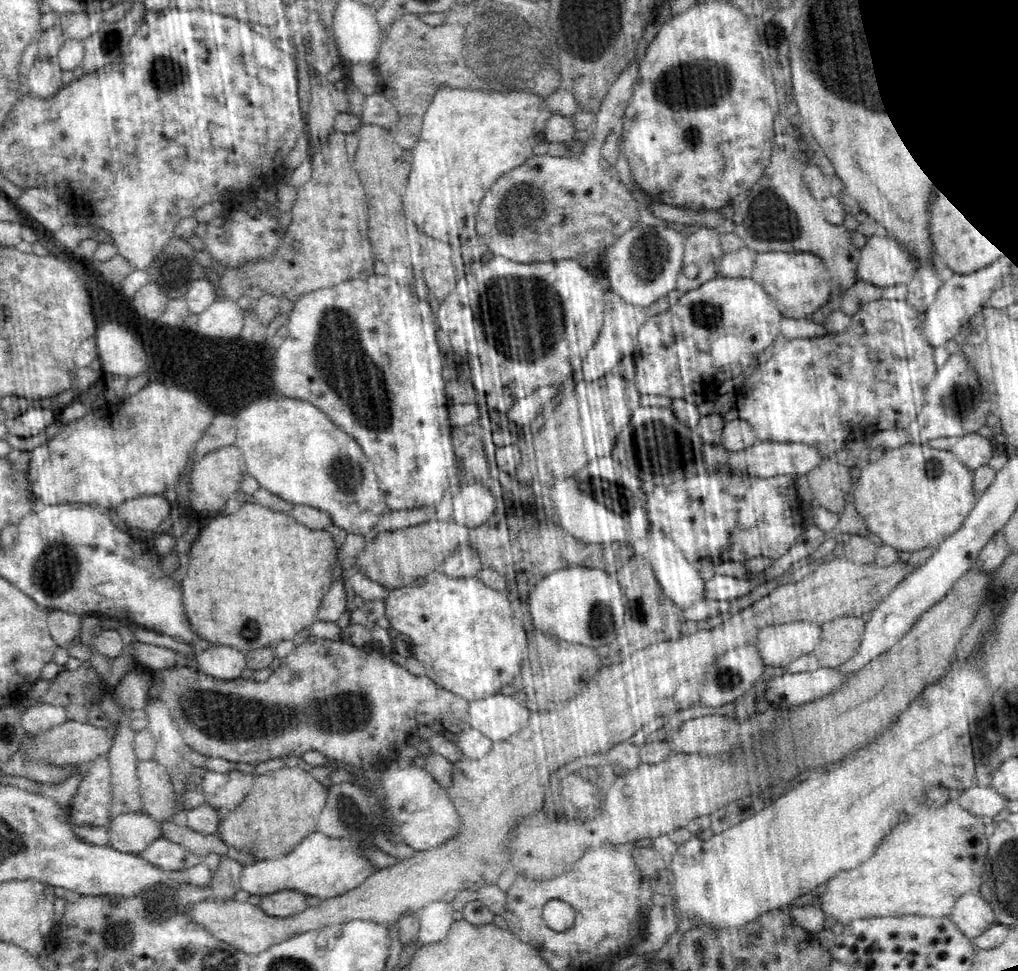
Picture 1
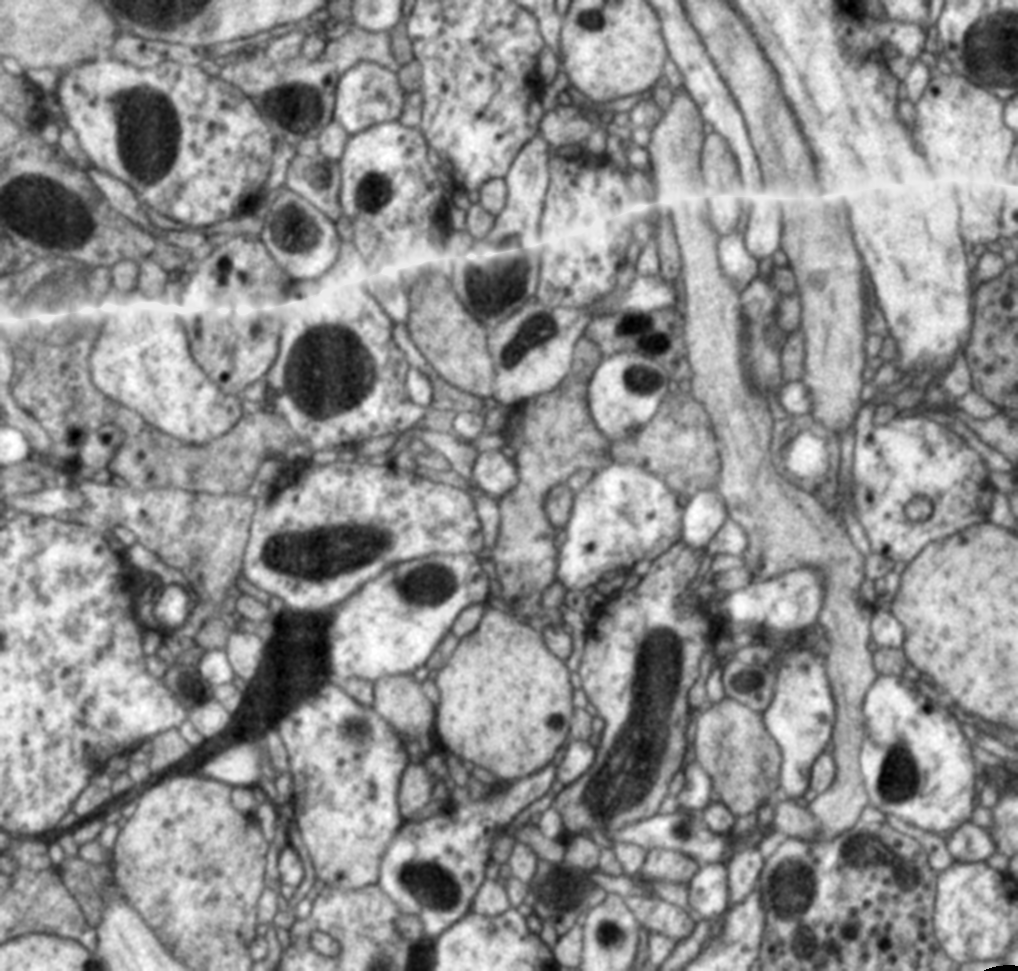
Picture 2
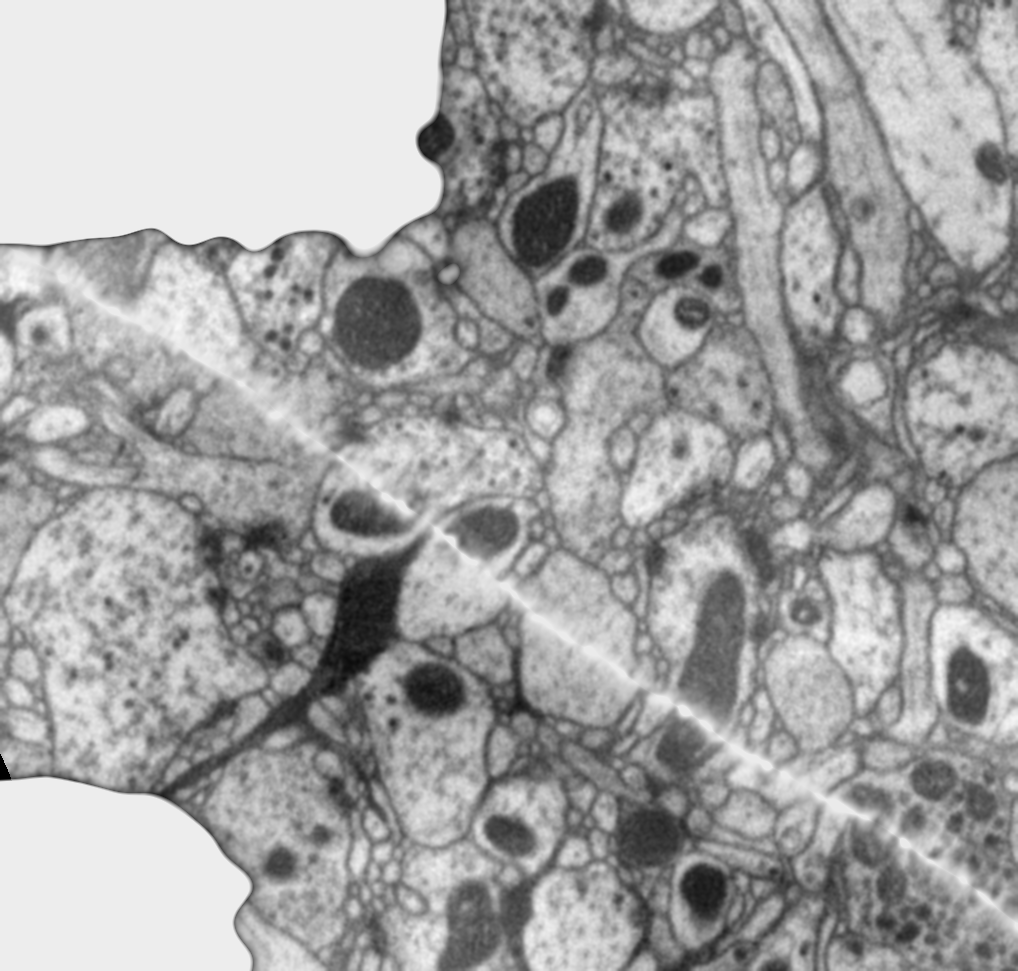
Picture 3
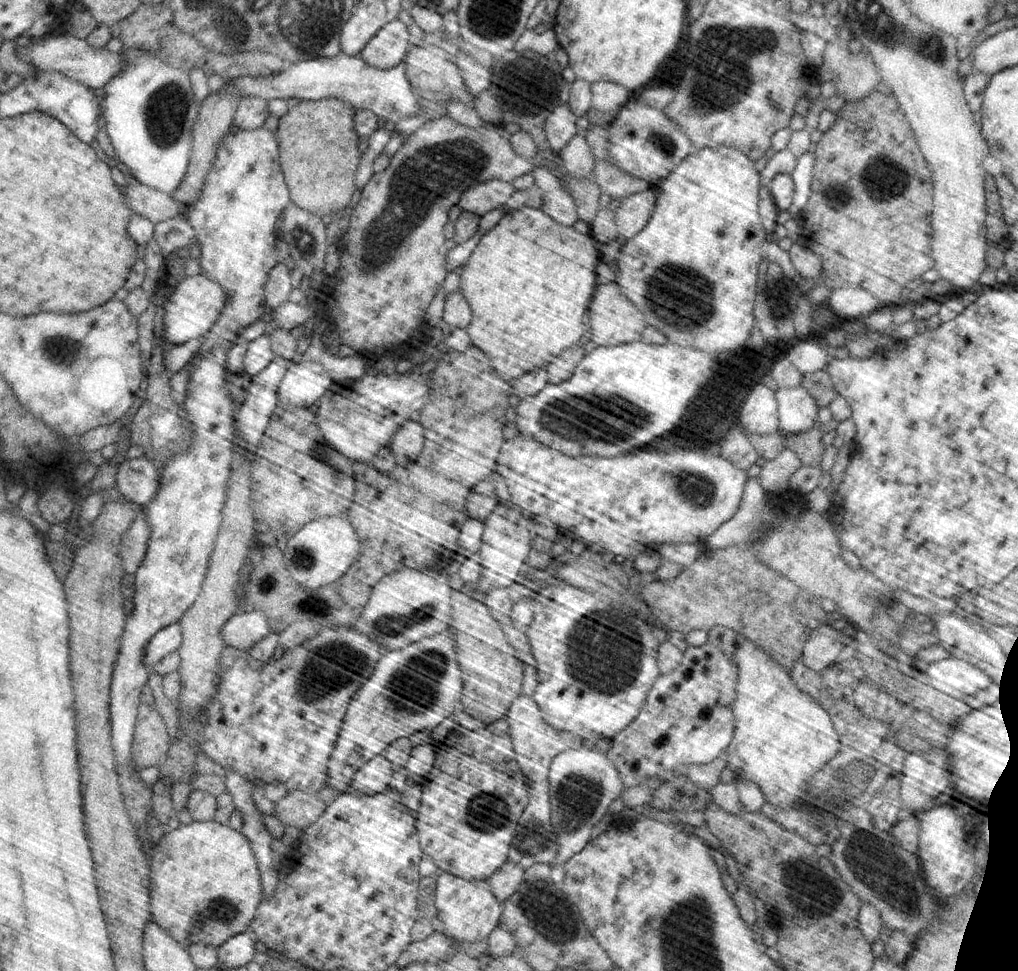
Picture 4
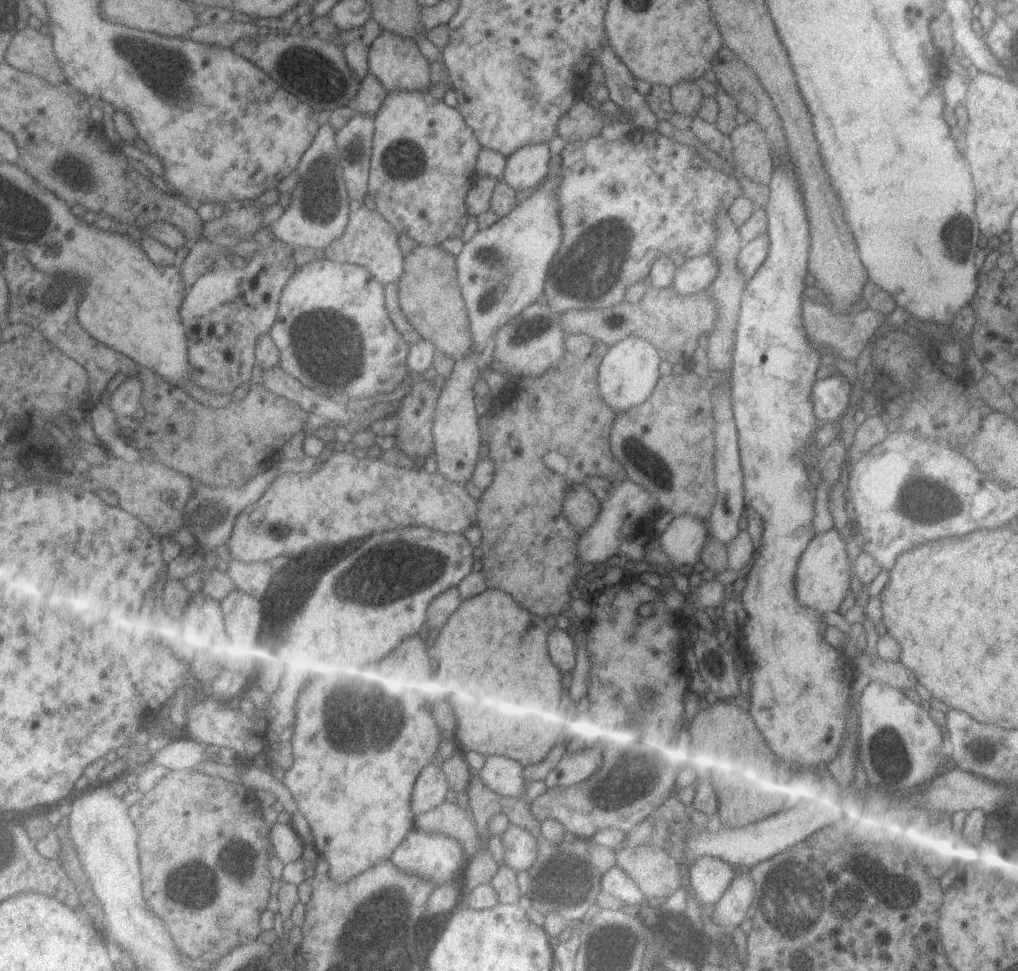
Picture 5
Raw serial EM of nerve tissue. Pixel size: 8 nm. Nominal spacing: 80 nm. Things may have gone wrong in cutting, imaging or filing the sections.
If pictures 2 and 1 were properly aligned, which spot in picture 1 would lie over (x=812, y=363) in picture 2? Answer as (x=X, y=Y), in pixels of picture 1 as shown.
(x=669, y=773)

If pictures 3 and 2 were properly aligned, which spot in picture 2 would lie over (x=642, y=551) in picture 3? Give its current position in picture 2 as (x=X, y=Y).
(x=580, y=611)

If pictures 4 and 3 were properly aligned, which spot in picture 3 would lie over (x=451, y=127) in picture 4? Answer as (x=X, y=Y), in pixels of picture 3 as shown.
(x=708, y=772)

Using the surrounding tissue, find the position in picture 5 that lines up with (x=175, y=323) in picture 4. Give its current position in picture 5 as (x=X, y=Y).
(x=828, y=560)

